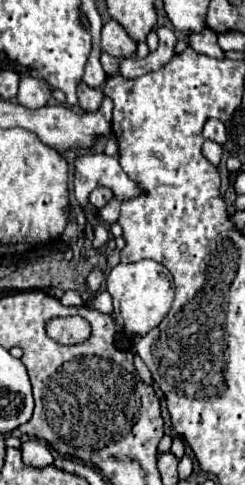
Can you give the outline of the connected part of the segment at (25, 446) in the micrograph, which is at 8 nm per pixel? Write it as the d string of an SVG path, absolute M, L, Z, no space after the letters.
M29 439L29 441L21 443L19 449L21 449L21 455L23 455L23 463L29 465L29 467L41 469L41 467L47 467L47 465L53 463L51 449L37 439Z

